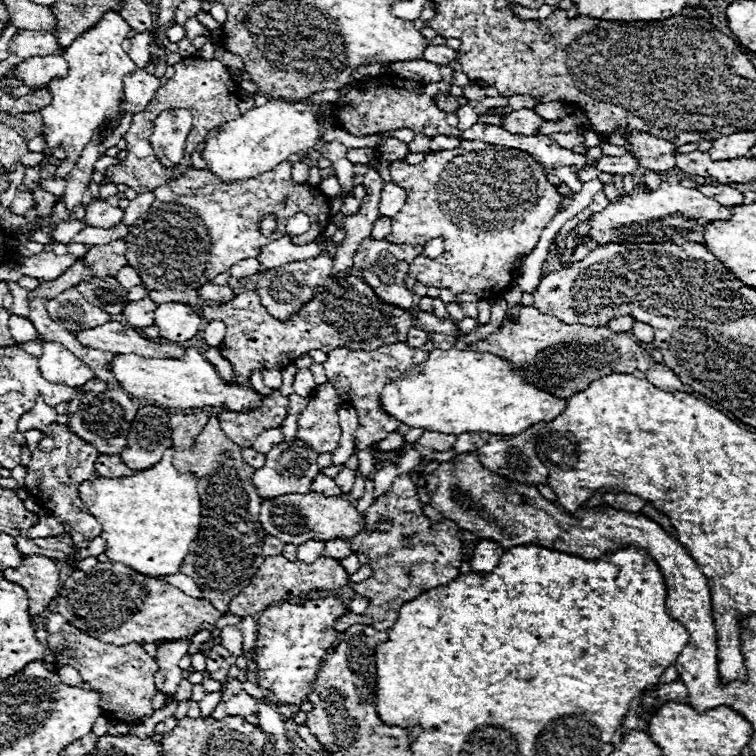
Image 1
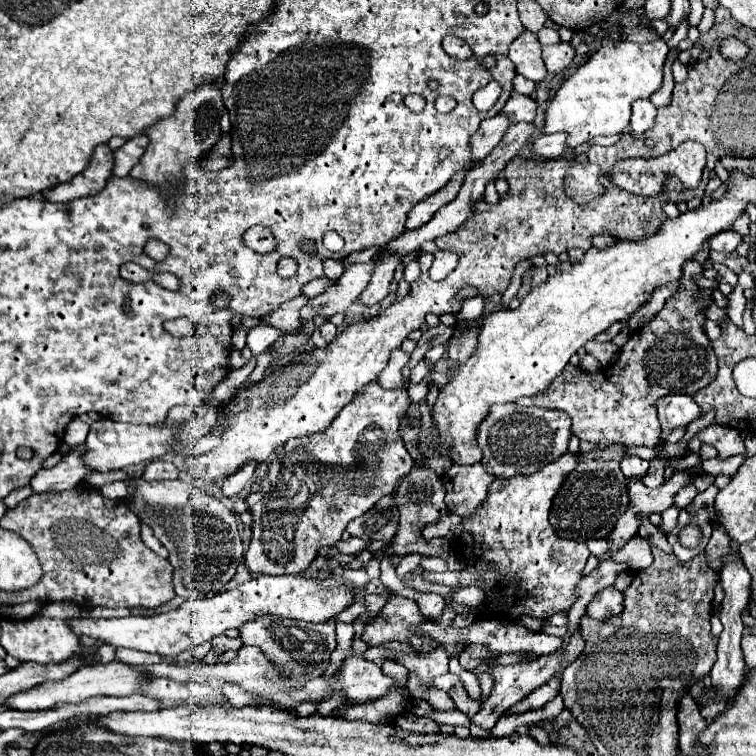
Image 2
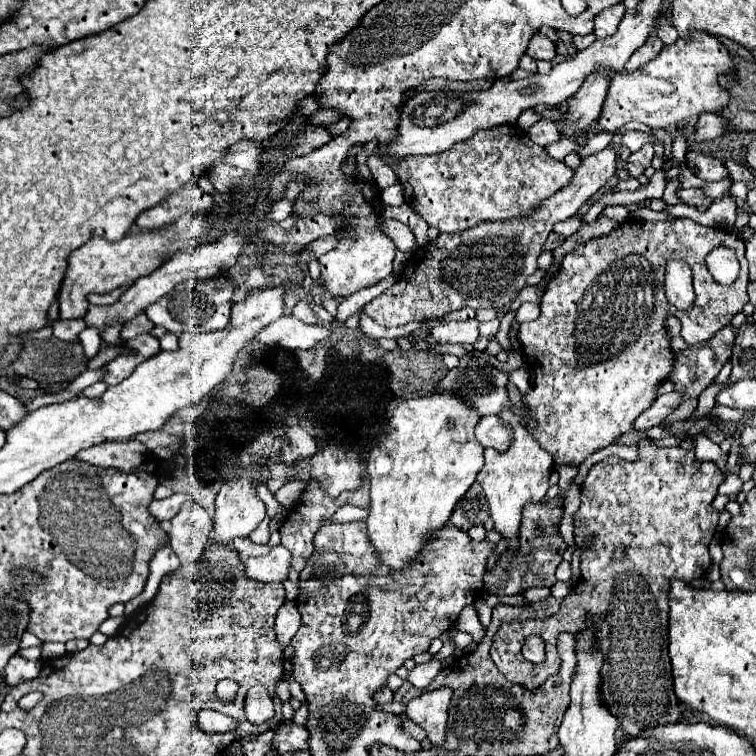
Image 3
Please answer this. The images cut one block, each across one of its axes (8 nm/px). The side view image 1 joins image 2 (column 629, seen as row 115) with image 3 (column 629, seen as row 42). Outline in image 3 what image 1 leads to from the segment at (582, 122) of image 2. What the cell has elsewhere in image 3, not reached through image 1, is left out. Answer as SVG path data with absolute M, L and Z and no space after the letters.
M692 34L692 38L678 38L674 44L634 72L616 72L610 76L608 94L602 106L598 124L606 132L616 132L626 122L642 122L652 130L674 130L680 126L694 126L702 112L718 112L728 104L728 92L718 86L718 74L728 74L732 68L728 50L710 34Z

